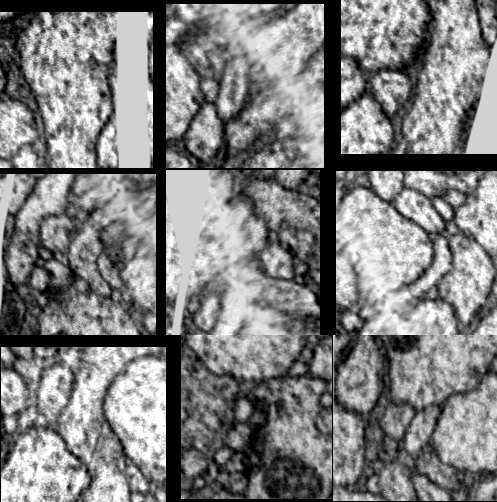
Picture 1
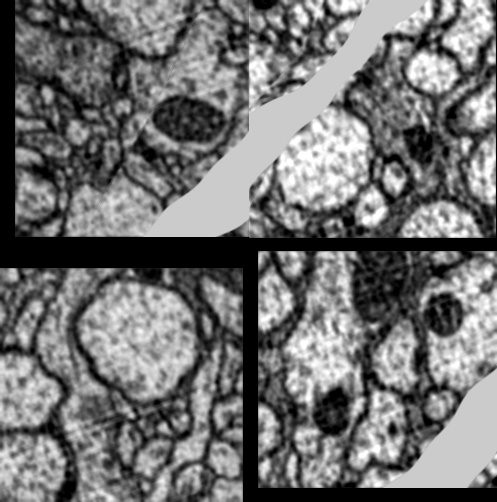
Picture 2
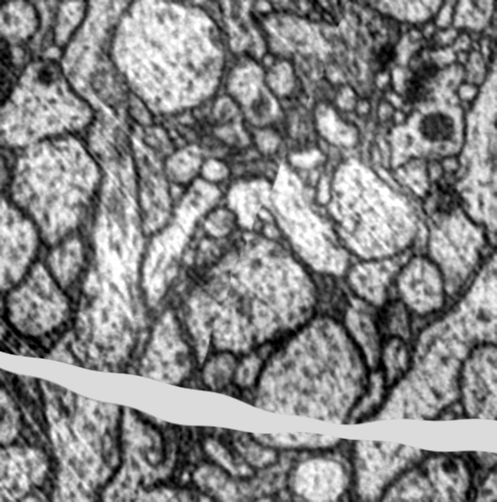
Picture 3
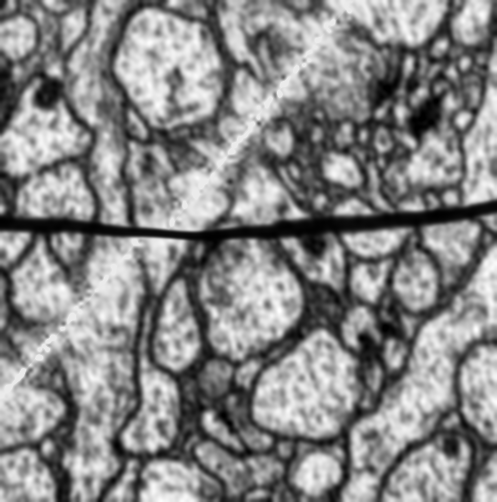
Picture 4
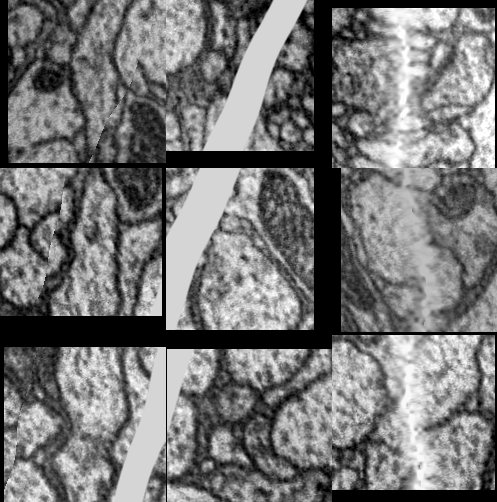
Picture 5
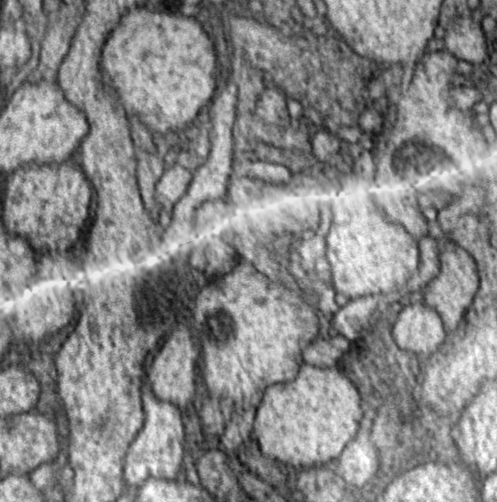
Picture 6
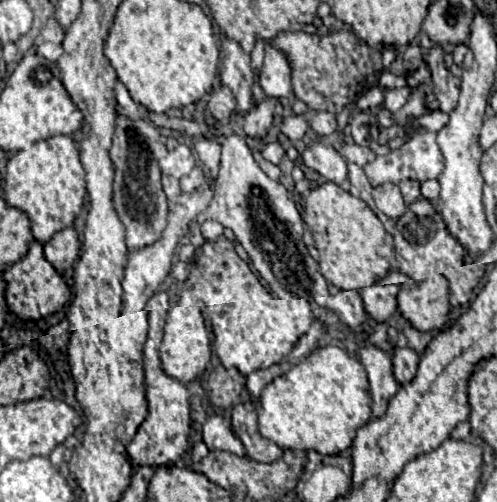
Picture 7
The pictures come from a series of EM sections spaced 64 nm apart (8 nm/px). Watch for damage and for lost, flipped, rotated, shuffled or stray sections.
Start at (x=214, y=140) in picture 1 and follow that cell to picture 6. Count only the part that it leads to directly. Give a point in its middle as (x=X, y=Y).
(x=358, y=463)

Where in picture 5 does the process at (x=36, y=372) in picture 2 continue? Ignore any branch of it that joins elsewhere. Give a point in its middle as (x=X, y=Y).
(x=40, y=109)

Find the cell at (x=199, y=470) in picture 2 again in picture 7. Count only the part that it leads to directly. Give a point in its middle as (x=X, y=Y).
(x=211, y=230)

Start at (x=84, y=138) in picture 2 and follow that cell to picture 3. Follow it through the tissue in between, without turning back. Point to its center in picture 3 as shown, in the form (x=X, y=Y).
(x=346, y=99)

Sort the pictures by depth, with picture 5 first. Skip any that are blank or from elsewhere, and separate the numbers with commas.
5, 7, 4, 3, 1, 6, 2

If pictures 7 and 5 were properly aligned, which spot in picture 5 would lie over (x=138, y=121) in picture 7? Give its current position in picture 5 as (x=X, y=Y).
(x=151, y=103)

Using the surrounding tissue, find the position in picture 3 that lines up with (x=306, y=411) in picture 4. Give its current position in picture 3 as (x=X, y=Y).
(x=308, y=408)

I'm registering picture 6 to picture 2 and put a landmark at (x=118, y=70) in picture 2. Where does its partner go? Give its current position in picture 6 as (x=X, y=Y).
(x=366, y=86)

